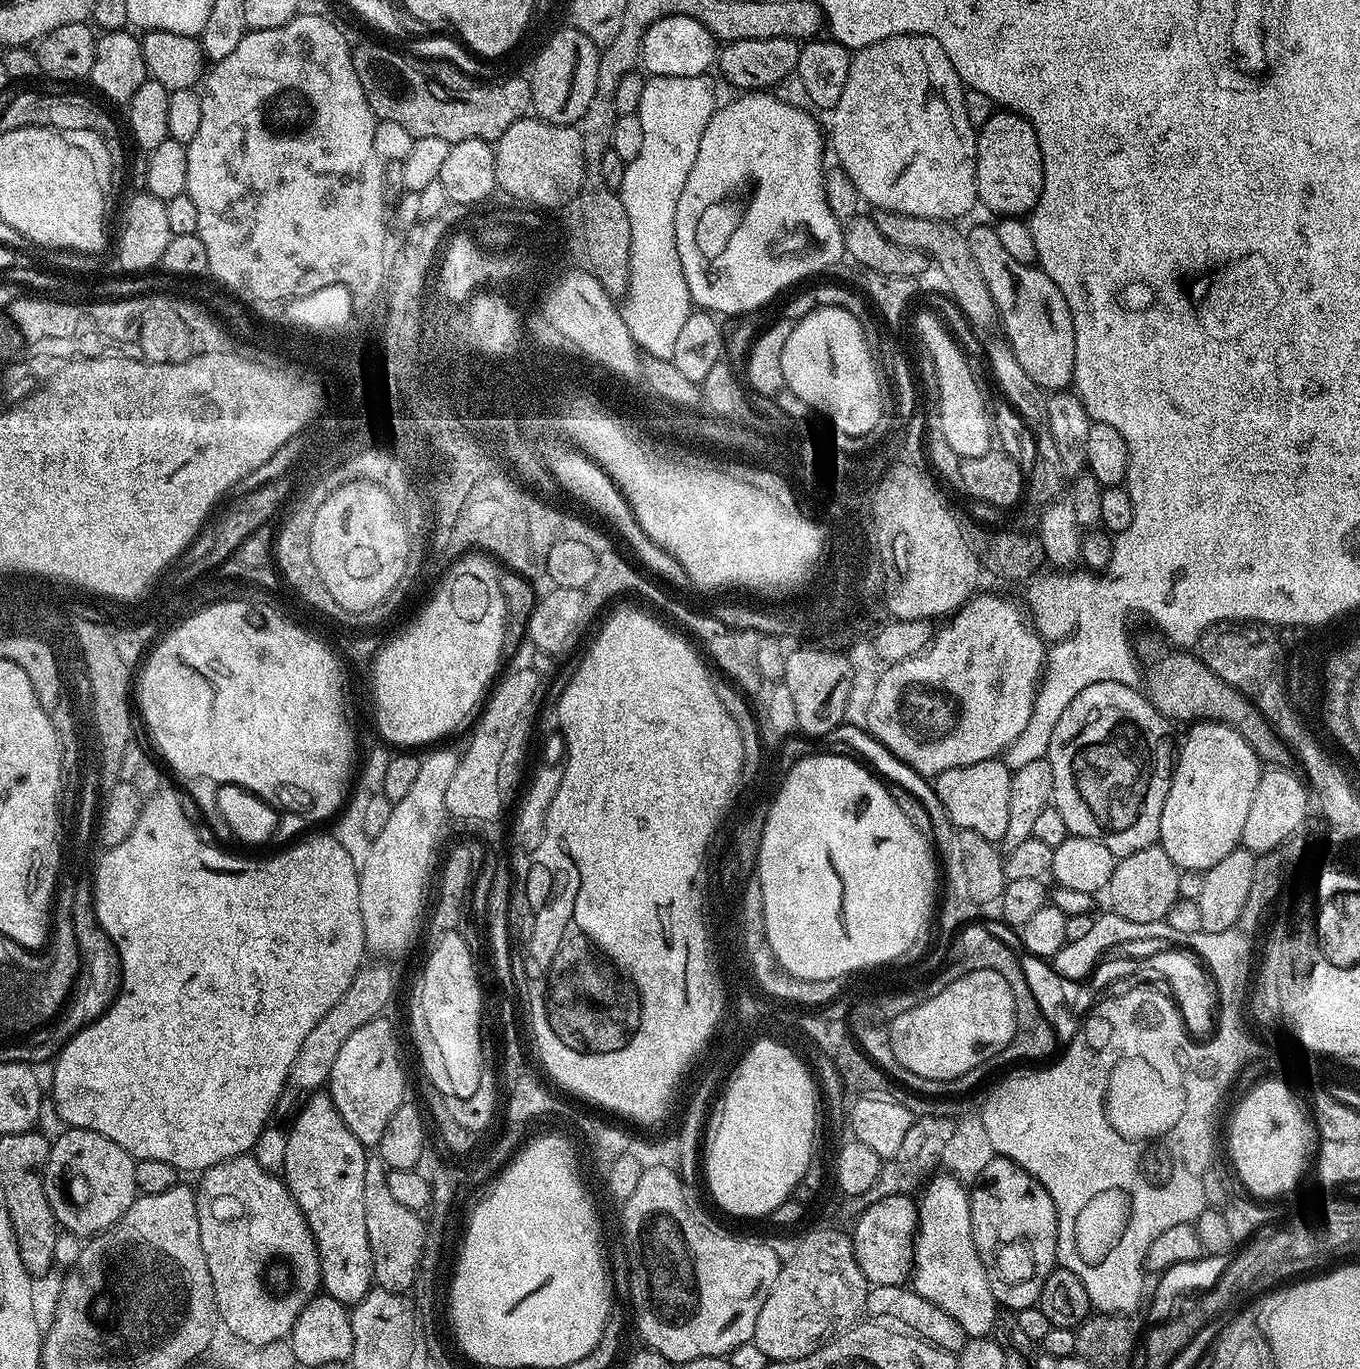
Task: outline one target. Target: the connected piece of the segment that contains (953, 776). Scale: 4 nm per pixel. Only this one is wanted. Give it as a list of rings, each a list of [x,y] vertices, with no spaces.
[[[997,758],[974,762],[970,766],[954,766],[954,770],[946,770],[934,777],[939,807],[944,808],[945,814],[949,816],[947,819],[955,827],[974,830],[974,834],[982,834],[982,838],[993,842],[1003,841],[1006,817],[1010,814],[1012,772],[1002,761]]]

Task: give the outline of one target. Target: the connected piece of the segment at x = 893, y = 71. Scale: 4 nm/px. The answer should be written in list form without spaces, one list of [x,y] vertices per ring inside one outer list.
[[[891,36],[885,40],[879,40],[859,49],[852,56],[850,62],[850,74],[846,74],[846,86],[842,89],[842,98],[838,98],[835,108],[827,113],[826,132],[830,137],[830,148],[836,151],[835,163],[846,174],[850,174],[850,182],[858,186],[858,194],[865,205],[873,204],[873,209],[882,212],[897,212],[907,216],[918,218],[930,218],[945,222],[959,221],[959,216],[964,216],[972,207],[977,207],[976,194],[976,138],[977,129],[973,128],[970,118],[966,118],[966,106],[964,105],[965,81],[958,78],[956,65],[946,58],[946,50],[934,38],[929,36]]]

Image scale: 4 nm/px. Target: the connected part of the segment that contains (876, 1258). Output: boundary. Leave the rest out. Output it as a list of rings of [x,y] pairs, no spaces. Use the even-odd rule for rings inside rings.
[[[900,1195],[900,1196],[890,1196],[883,1197],[881,1201],[874,1203],[870,1206],[864,1213],[862,1213],[859,1217],[854,1220],[854,1226],[856,1229],[851,1229],[850,1239],[852,1242],[852,1249],[854,1250],[854,1254],[856,1255],[856,1261],[858,1262],[858,1266],[862,1270],[862,1274],[868,1279],[869,1285],[877,1285],[877,1284],[898,1284],[903,1285],[905,1281],[909,1279],[913,1275],[914,1272],[914,1241],[916,1238],[916,1234],[918,1231],[918,1204],[915,1199],[911,1195]]]

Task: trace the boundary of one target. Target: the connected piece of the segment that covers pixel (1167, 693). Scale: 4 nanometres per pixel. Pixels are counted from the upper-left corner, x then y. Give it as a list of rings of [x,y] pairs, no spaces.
[[[1164,652],[1152,665],[1143,669],[1142,688],[1148,701],[1169,721],[1188,720],[1187,722],[1215,722],[1226,724],[1249,744],[1261,760],[1272,756],[1268,762],[1272,766],[1284,766],[1289,763],[1289,749],[1285,741],[1278,736],[1272,740],[1275,729],[1266,723],[1260,724],[1258,710],[1249,697],[1238,694],[1235,684],[1227,684],[1214,670],[1207,668],[1199,655],[1188,652]]]

